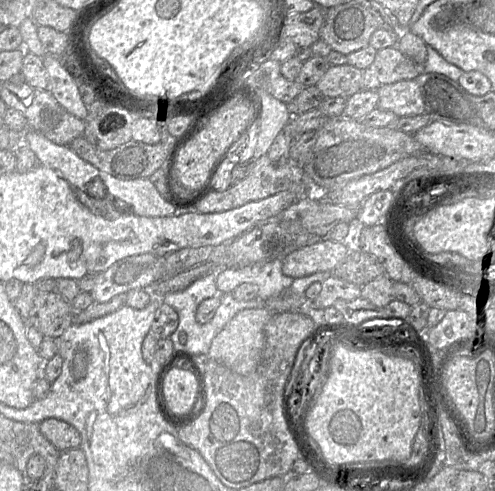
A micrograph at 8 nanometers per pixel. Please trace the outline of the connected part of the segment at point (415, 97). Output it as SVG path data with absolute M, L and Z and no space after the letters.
M401 80L386 84L377 89L379 95L378 108L391 111L398 117L415 116L425 112L423 99L418 84L415 80Z

